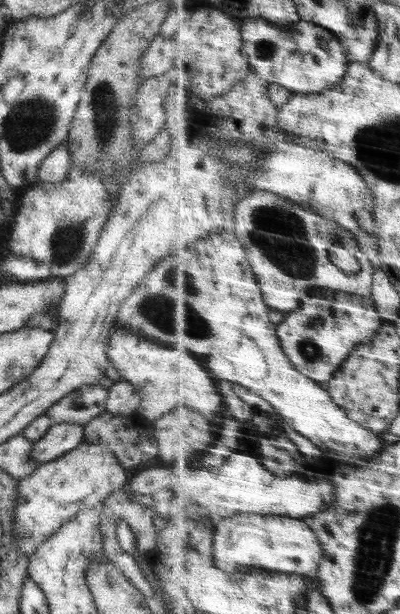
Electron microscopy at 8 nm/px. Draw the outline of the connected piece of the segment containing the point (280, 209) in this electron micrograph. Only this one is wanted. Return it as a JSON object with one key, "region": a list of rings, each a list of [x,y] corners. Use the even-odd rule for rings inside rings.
{"region":[[[258,192],[243,199],[237,205],[237,227],[233,233],[247,248],[249,260],[257,274],[257,280],[265,294],[265,300],[273,309],[290,312],[301,306],[301,298],[309,294],[313,286],[329,286],[355,294],[373,294],[375,266],[369,255],[361,249],[361,241],[351,230],[337,220],[311,212],[311,209],[293,199],[272,193]],[[335,243],[353,250],[359,256],[363,270],[359,274],[347,274],[331,262],[329,254]]]}

